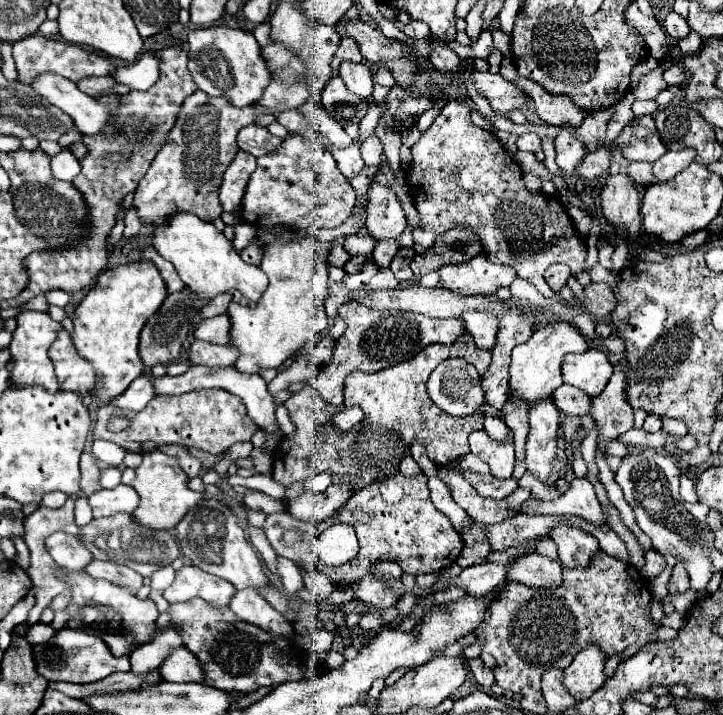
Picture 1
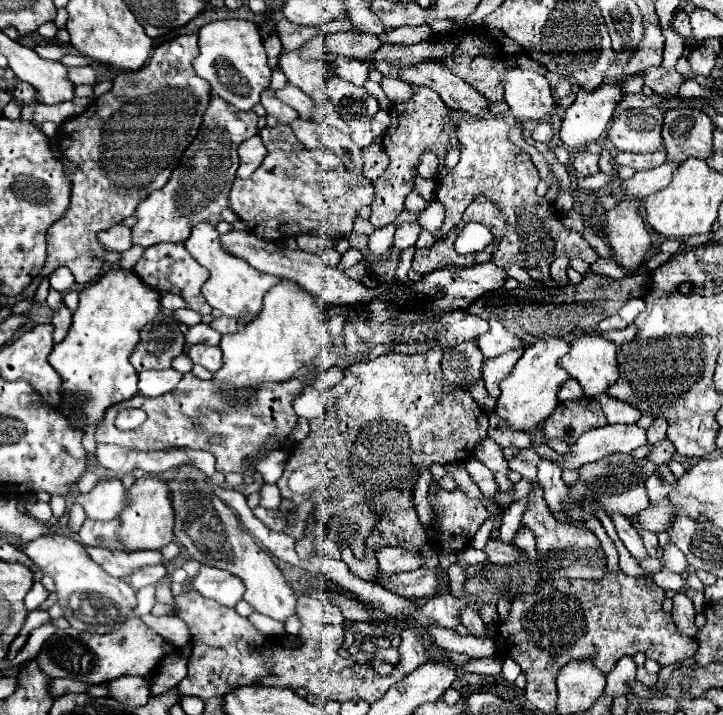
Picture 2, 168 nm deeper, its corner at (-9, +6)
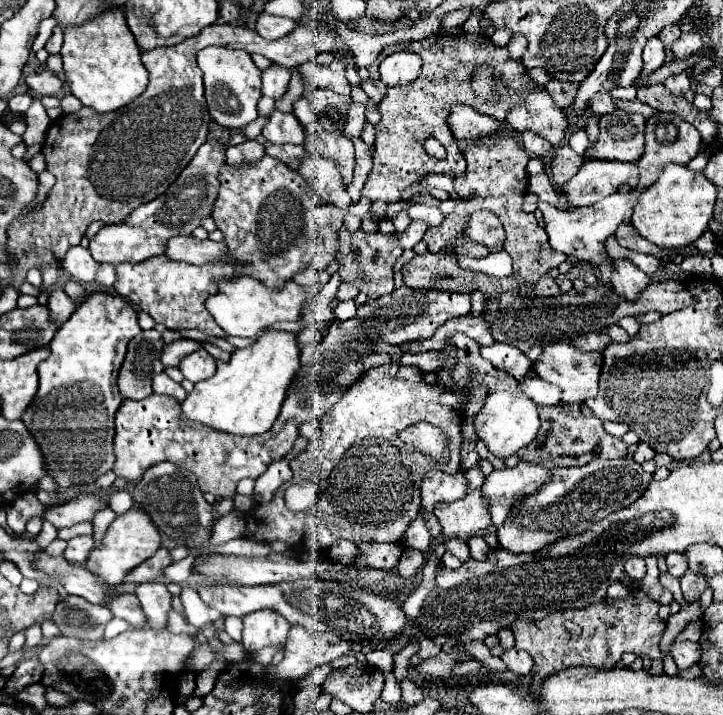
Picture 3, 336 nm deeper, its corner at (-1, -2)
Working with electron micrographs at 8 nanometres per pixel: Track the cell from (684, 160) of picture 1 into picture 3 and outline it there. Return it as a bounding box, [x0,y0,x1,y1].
[538,187,646,285]

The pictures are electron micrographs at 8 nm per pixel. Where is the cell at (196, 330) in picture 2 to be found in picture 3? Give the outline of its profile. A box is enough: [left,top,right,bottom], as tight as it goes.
[160,339,202,367]

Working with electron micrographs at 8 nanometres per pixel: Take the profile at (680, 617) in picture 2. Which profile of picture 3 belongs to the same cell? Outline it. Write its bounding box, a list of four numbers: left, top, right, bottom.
[670,639,700,669]

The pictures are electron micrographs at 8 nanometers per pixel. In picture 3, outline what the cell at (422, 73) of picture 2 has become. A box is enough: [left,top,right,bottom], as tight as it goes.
[448,105,504,139]

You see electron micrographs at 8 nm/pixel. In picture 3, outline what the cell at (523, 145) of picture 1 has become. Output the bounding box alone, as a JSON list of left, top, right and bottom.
[522,131,552,157]

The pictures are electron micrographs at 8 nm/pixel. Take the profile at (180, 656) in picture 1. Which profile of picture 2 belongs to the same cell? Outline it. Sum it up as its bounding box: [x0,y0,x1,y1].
[140,615,190,647]

